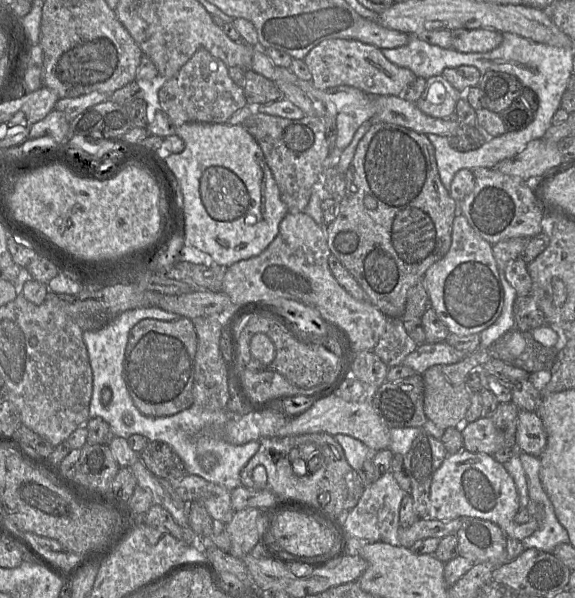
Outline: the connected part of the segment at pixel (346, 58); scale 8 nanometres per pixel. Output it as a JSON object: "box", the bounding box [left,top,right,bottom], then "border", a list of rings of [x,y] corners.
{"box":[303,39,417,97],"border":[[[350,39],[324,40],[312,48],[303,61],[311,73],[313,86],[319,90],[349,86],[371,97],[400,96],[403,89],[417,78],[409,69],[390,62],[379,48]]]}

